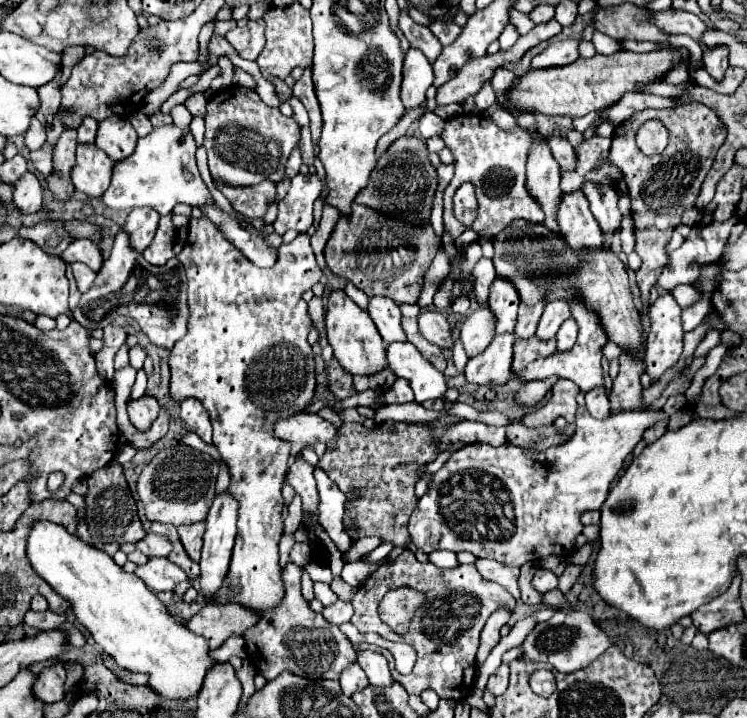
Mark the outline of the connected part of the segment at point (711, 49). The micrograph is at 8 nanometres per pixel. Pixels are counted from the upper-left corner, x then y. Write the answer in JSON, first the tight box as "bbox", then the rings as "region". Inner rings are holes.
{"bbox":[702,45,728,79],"region":[[[702,45],[704,49],[704,69],[714,77],[722,79],[726,67],[728,67],[728,45]]]}

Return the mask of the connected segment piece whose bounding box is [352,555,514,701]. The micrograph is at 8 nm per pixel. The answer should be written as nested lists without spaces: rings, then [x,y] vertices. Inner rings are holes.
[[[400,555],[392,565],[382,565],[378,571],[374,571],[366,579],[366,583],[362,587],[358,587],[358,591],[356,591],[354,599],[352,599],[352,605],[354,605],[352,623],[358,627],[360,633],[374,631],[374,633],[382,635],[384,639],[404,641],[404,643],[410,643],[416,649],[418,659],[416,659],[416,665],[414,665],[410,675],[400,675],[394,669],[394,665],[392,665],[394,681],[402,683],[410,695],[420,695],[426,689],[434,689],[438,693],[438,697],[460,701],[460,699],[464,699],[468,695],[470,685],[474,681],[474,675],[476,675],[476,667],[474,667],[476,659],[474,657],[476,657],[478,643],[480,643],[480,631],[482,631],[486,619],[490,617],[492,611],[496,611],[498,605],[508,605],[512,609],[514,607],[514,597],[502,585],[484,579],[474,565],[458,565],[454,569],[438,569],[434,563],[420,563],[412,555],[404,555],[404,557]],[[402,585],[410,585],[410,587],[414,587],[418,591],[426,591],[428,593],[428,611],[418,609],[416,615],[414,615],[414,621],[412,621],[412,629],[408,633],[404,633],[404,635],[398,635],[388,625],[384,625],[380,621],[380,617],[378,617],[378,603],[382,601],[384,593],[388,593],[390,589],[402,587]]]

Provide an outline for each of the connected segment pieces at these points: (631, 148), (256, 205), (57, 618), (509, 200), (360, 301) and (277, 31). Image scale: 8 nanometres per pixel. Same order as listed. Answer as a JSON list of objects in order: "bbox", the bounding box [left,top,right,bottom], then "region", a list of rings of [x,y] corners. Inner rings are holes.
[{"bbox":[610,101,726,333],"region":[[[692,101],[674,109],[644,109],[634,113],[630,119],[620,123],[612,137],[610,161],[624,173],[632,199],[632,219],[636,227],[636,253],[642,257],[642,267],[636,271],[636,281],[642,291],[642,325],[648,333],[648,295],[650,287],[658,281],[662,269],[668,263],[666,243],[682,221],[682,213],[688,207],[694,207],[700,193],[700,185],[710,171],[718,147],[726,139],[726,125],[716,115],[714,109]],[[658,119],[670,133],[670,143],[660,155],[644,155],[636,145],[636,133],[642,123]]]},{"bbox":[218,181,276,217],"region":[[[264,181],[256,187],[228,187],[218,185],[218,189],[228,197],[232,207],[244,217],[264,217],[270,203],[276,199],[276,183]]]},{"bbox":[24,611,66,631],"region":[[[28,611],[26,617],[24,617],[24,623],[34,627],[34,629],[40,629],[40,631],[50,631],[50,629],[56,629],[60,623],[64,623],[66,617],[64,615],[56,615],[52,611],[44,611],[44,613],[36,613],[36,611]]]},{"bbox":[442,115,544,239],"region":[[[460,115],[452,117],[444,125],[442,139],[446,147],[452,149],[454,153],[454,177],[450,185],[444,189],[444,231],[454,239],[462,233],[462,225],[454,219],[452,213],[452,195],[454,191],[470,181],[476,187],[476,197],[478,197],[478,217],[474,221],[474,229],[484,237],[496,237],[500,229],[508,225],[508,221],[522,217],[532,223],[544,221],[544,211],[540,203],[530,195],[526,187],[526,161],[530,155],[530,149],[534,143],[538,143],[540,135],[530,133],[526,129],[512,129],[504,131],[498,125],[494,125],[486,117],[478,115]]]},{"bbox":[346,283,368,309],"region":[[[346,283],[346,295],[356,303],[356,305],[360,305],[362,309],[368,309],[368,295],[364,293],[364,291],[360,291],[356,285],[352,285],[352,283]]]},{"bbox":[256,1,312,79],"region":[[[298,1],[286,7],[270,7],[264,15],[266,23],[266,47],[258,55],[256,63],[262,69],[262,75],[276,75],[284,79],[290,75],[294,67],[310,67],[312,65],[312,21],[308,19],[308,9],[304,9]]]}]

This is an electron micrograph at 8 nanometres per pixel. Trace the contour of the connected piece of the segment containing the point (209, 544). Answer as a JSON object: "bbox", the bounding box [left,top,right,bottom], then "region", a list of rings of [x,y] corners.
{"bbox":[200,489,240,597],"region":[[[226,489],[224,493],[216,495],[208,517],[206,517],[206,533],[204,533],[204,547],[202,547],[202,559],[200,559],[200,587],[204,597],[212,597],[214,591],[220,587],[224,575],[228,573],[228,563],[236,539],[236,519],[238,519],[238,509],[240,503],[232,499],[230,491]]]}

